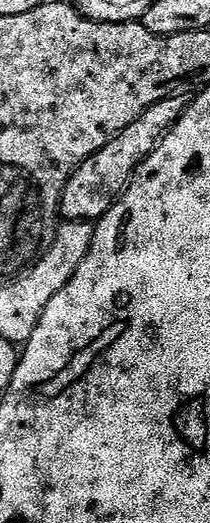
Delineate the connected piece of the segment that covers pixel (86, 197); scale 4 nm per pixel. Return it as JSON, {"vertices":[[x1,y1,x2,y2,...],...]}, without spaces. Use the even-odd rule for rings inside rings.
{"vertices":[[181,96,164,98,159,100,151,108,135,120,118,134,111,144,99,148,99,152,92,154,82,166,71,176,67,188,61,197,61,218,70,222,91,222,96,223,98,218,102,218,117,202,117,199,125,193,129,181,133,178,133,173,141,162,155,152,155,148,162,142,170,130,175,128,175,124,183,116,187,105,186,99]]}

